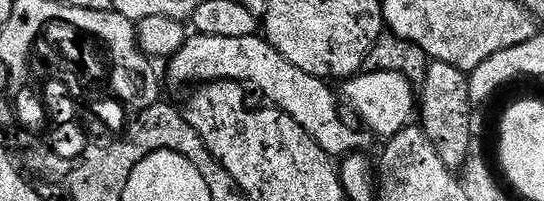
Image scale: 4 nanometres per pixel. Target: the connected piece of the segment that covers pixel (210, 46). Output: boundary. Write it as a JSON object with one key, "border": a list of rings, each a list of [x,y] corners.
{"border":[[[196,33],[189,36],[183,47],[171,57],[167,65],[168,77],[176,85],[196,87],[201,83],[211,83],[213,81],[238,81],[248,87],[253,85],[262,96],[269,97],[272,100],[269,102],[275,108],[281,109],[283,113],[290,115],[290,119],[294,119],[294,123],[301,125],[312,136],[314,143],[318,143],[318,147],[322,147],[322,151],[326,151],[333,159],[343,159],[349,153],[359,153],[367,150],[368,140],[370,140],[369,134],[355,124],[353,124],[354,126],[347,125],[340,118],[341,102],[338,100],[337,90],[335,93],[328,86],[331,84],[323,77],[315,77],[306,71],[298,71],[298,67],[294,67],[294,63],[290,63],[290,59],[283,57],[263,36],[222,39],[222,35]]]}

